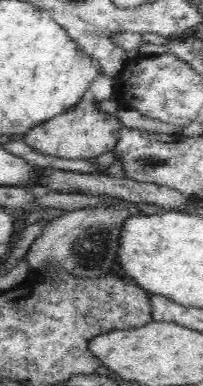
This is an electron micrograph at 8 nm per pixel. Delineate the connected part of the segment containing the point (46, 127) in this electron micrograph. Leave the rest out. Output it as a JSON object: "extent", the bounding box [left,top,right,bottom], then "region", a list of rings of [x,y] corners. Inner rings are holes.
{"extent":[21,96,121,160],"region":[[[90,96],[81,100],[74,109],[59,117],[52,117],[44,121],[43,125],[32,127],[23,135],[21,141],[38,151],[39,154],[57,157],[64,160],[90,160],[113,151],[117,144],[121,129],[121,122],[116,114],[102,113],[94,107],[95,100]]]}

